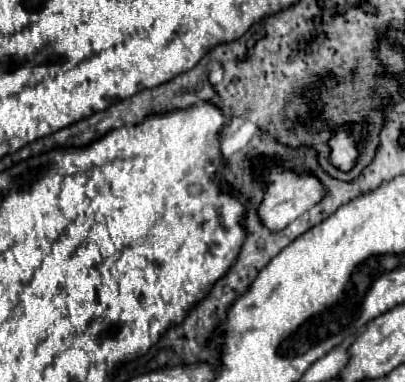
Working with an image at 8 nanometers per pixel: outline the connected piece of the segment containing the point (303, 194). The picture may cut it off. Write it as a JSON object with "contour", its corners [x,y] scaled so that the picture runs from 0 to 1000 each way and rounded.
{"contour":[[[674,440],[669,450],[659,450],[649,461],[649,476],[654,476],[659,497],[654,497],[654,518],[640,539],[640,565],[644,565],[649,586],[674,607],[704,597],[738,560],[748,560],[753,550],[778,539],[802,508],[798,487],[773,461],[733,461],[728,450],[709,450],[709,445],[689,445],[689,440]]]}

